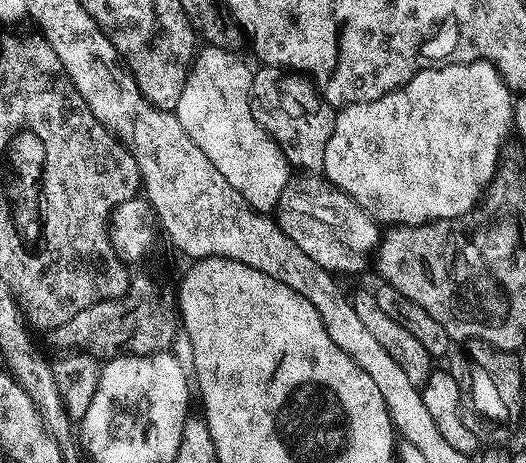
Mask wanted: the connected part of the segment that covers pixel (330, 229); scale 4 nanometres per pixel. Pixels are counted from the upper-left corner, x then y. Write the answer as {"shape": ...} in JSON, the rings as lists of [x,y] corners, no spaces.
{"shape":[[[307,174],[302,177],[304,180],[288,179],[285,190],[279,199],[278,208],[274,209],[273,216],[277,221],[279,229],[286,236],[292,237],[321,266],[325,271],[332,274],[339,272],[363,272],[367,268],[367,263],[372,263],[373,253],[379,247],[381,239],[381,228],[376,221],[371,219],[371,215],[361,206],[357,206],[348,199],[343,192],[339,191],[335,185],[330,184],[327,179],[319,174]]]}

